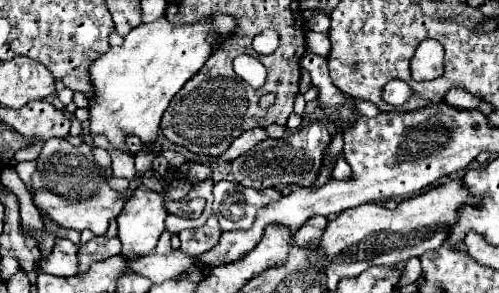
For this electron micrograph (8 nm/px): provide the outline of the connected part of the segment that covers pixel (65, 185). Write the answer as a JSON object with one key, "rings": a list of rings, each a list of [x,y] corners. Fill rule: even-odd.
{"rings":[[[52,137],[44,143],[38,159],[38,169],[32,175],[34,203],[42,209],[54,223],[66,229],[84,231],[90,229],[94,235],[104,235],[112,219],[124,207],[124,197],[114,191],[106,177],[100,173],[98,163],[92,155],[92,147],[82,143],[78,147],[70,145],[66,139]]]}

